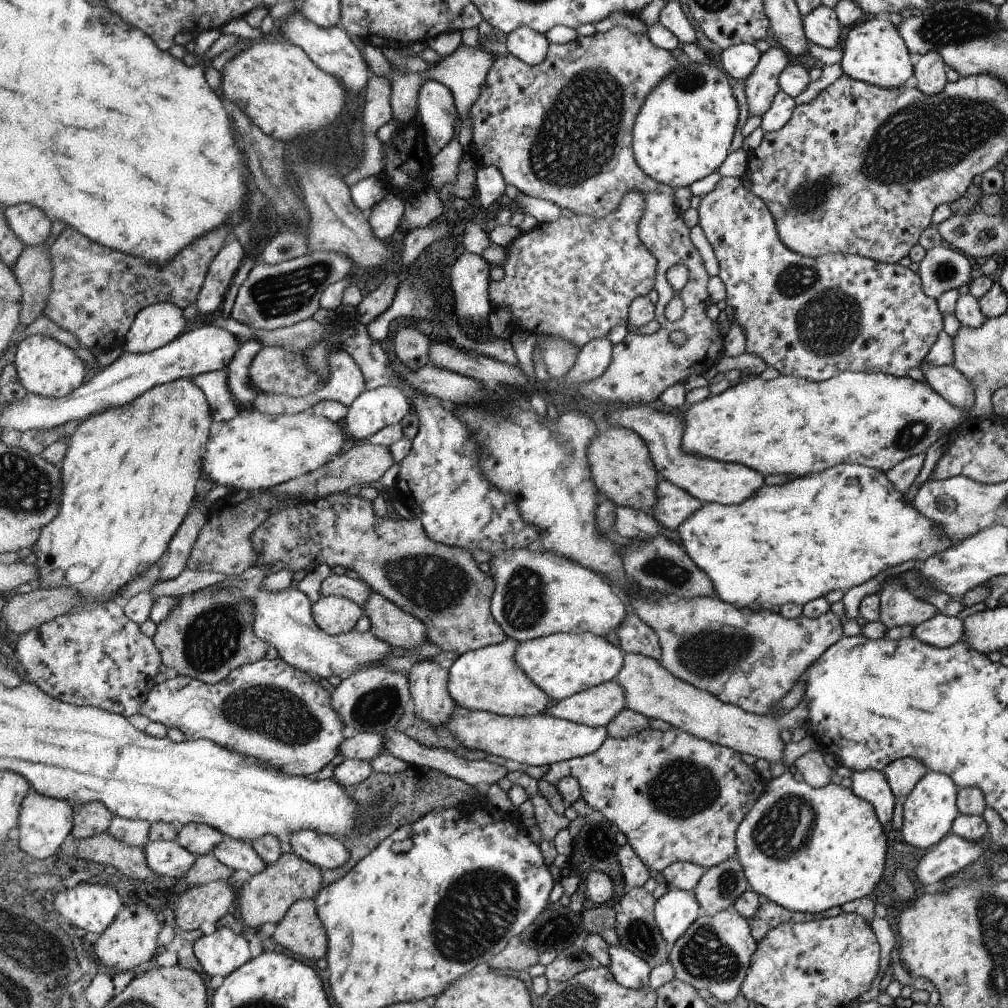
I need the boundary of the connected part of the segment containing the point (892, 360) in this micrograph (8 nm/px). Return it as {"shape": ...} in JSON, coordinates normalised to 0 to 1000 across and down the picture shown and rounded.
{"shape":[[[717,176],[708,188],[696,194],[691,208],[692,222],[706,243],[713,260],[712,274],[717,278],[721,290],[719,298],[728,308],[725,316],[734,320],[740,328],[739,349],[750,351],[752,355],[758,357],[762,364],[770,365],[774,372],[784,372],[808,379],[825,376],[835,368],[877,370],[894,374],[900,372],[903,365],[912,365],[918,353],[928,343],[933,328],[936,326],[936,312],[930,298],[916,289],[914,274],[902,265],[897,265],[892,261],[872,261],[853,253],[823,251],[806,256],[784,248],[772,234],[770,216],[764,210],[762,203],[751,192],[740,188],[732,176]]]}

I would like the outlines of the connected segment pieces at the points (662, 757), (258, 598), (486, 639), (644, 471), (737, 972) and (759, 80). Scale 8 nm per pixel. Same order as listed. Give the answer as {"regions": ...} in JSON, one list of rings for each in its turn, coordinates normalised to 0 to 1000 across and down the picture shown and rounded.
{"regions":[[[[673,721],[663,726],[645,722],[620,733],[602,730],[591,746],[547,758],[544,768],[537,773],[551,779],[557,772],[564,770],[574,774],[580,796],[595,805],[600,815],[610,815],[635,853],[653,865],[675,854],[701,863],[730,850],[732,821],[755,792],[754,782],[758,778],[748,762],[744,762],[728,743],[706,738]]],[[[292,579],[278,589],[262,586],[259,582],[258,587],[248,593],[253,601],[253,614],[248,620],[253,630],[270,639],[278,653],[291,664],[307,669],[308,673],[315,671],[321,675],[335,671],[343,674],[371,660],[375,662],[376,656],[385,652],[389,645],[387,638],[376,634],[369,626],[355,628],[349,625],[336,630],[325,629],[311,614],[308,595]]],[[[349,488],[331,489],[312,499],[292,501],[290,505],[270,509],[249,530],[249,540],[257,547],[253,562],[267,563],[264,571],[276,565],[289,565],[292,568],[303,565],[305,568],[318,560],[351,565],[369,585],[418,615],[424,625],[424,636],[440,646],[448,645],[459,650],[464,646],[493,640],[503,632],[488,608],[489,587],[492,585],[490,574],[478,567],[465,547],[429,536],[415,513],[394,516],[385,511],[374,511],[370,498],[357,491],[349,491]]],[[[601,421],[601,429],[594,427],[594,433],[586,439],[582,453],[586,456],[586,469],[588,477],[598,495],[605,494],[611,501],[628,504],[629,506],[643,508],[652,502],[654,492],[652,491],[655,469],[652,467],[647,449],[643,441],[630,429],[615,424],[607,424]]],[[[727,899],[707,908],[694,906],[667,938],[664,954],[667,955],[671,970],[690,982],[702,982],[716,994],[724,994],[734,986],[743,964],[744,950],[750,946],[750,931],[743,915]]],[[[764,46],[762,50],[755,53],[754,62],[748,66],[748,69],[742,77],[739,77],[739,94],[741,95],[741,104],[743,113],[756,114],[764,107],[768,99],[768,94],[773,90],[772,80],[776,70],[782,66],[782,52],[776,46]]]]}

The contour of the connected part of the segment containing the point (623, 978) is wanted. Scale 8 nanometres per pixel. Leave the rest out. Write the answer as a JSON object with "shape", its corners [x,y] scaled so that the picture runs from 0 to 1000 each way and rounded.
{"shape":[[[604,938],[604,963],[613,974],[624,981],[644,978],[645,960],[636,950],[617,938]]]}

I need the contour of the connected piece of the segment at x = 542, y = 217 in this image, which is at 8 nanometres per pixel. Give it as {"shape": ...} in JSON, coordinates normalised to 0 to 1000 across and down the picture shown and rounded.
{"shape":[[[502,183],[500,191],[510,200],[520,211],[528,213],[535,222],[547,221],[554,218],[560,209],[550,200],[540,198],[539,196],[532,196],[516,190],[512,185]]]}

